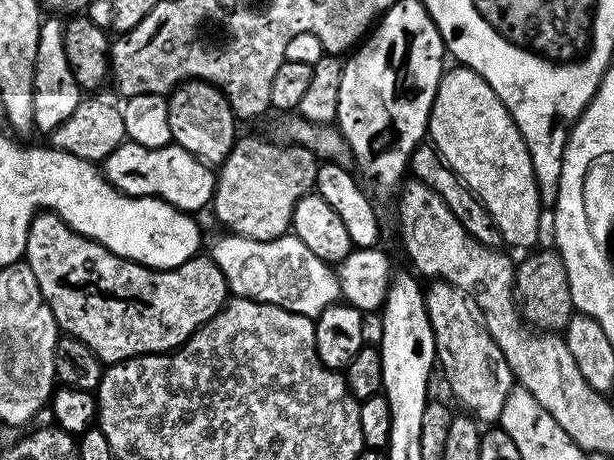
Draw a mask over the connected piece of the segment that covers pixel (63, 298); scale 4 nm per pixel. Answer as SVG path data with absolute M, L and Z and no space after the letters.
M40 210L39 214L29 225L29 233L27 234L27 254L25 262L29 265L29 269L33 269L33 277L37 277L37 285L41 285L41 297L45 297L45 301L49 305L49 309L53 309L53 317L57 321L60 332L66 333L85 341L85 345L89 345L89 349L93 349L93 353L105 365L113 363L124 363L126 359L132 359L138 355L158 355L168 351L174 351L181 346L201 325L209 322L229 298L228 287L225 277L222 275L221 269L216 265L214 260L206 254L196 254L190 259L182 260L176 267L168 271L156 271L154 267L143 267L140 263L134 263L128 259L117 257L109 249L105 249L105 245L101 245L92 239L86 239L84 235L79 235L69 225L65 225L65 221L61 221L61 217L57 217L51 211Z

